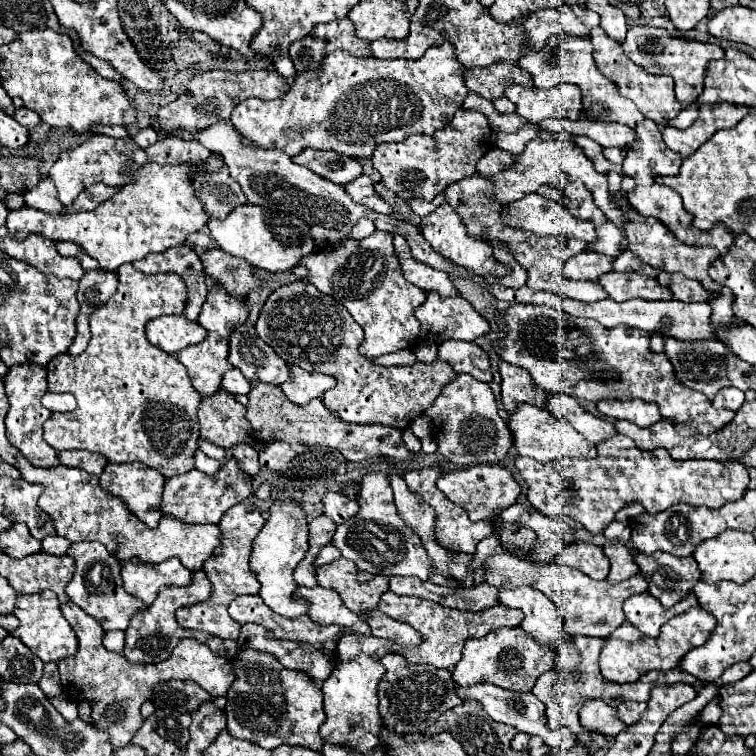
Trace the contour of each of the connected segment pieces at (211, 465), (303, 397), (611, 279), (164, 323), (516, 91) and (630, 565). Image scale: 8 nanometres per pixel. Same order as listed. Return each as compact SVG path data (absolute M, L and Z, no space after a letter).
M197 451L197 455L195 455L195 469L205 473L205 475L209 475L209 477L213 477L221 469L221 463L215 461L215 459L209 459L203 451Z
M297 365L291 367L291 375L293 375L293 379L279 387L287 395L287 399L291 399L295 405L301 405L301 407L307 405L311 399L319 399L325 391L333 389L337 383L331 375L303 371Z
M605 273L599 277L601 285L615 301L627 299L647 299L647 301L669 301L673 299L669 287L659 285L657 279L641 275L641 273Z
M163 315L147 323L149 343L173 355L189 345L201 343L205 335L207 331L199 323L189 321L185 315Z
M563 83L549 91L511 85L505 89L505 97L517 107L515 113L529 123L539 123L543 119L581 119L581 91L577 85Z
M621 541L605 543L603 551L605 551L605 557L611 563L611 571L609 571L609 577L607 577L609 583L619 583L619 581L625 581L625 579L633 577L635 573L639 573L639 567L635 565L633 553Z

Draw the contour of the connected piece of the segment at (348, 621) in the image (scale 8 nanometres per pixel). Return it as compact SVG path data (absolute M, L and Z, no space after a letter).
M299 587L297 593L293 593L297 599L307 599L309 601L309 615L319 623L319 625L329 625L329 623L339 623L345 627L345 633L353 631L353 625L359 621L359 617L349 611L337 593L325 587Z

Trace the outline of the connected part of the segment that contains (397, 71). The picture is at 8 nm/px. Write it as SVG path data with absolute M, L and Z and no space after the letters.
M443 43L443 45L437 45L437 47L431 47L425 51L425 55L421 59L415 59L415 61L405 61L405 59L375 59L375 57L365 57L365 59L357 59L355 55L349 55L347 51L337 51L333 55L327 55L321 63L319 69L315 71L301 71L297 73L295 77L295 85L279 99L273 99L273 101L263 101L263 99L245 99L241 101L235 109L233 109L233 115L231 115L231 123L237 127L237 131L241 131L243 139L251 145L259 145L259 147L275 147L275 149L281 149L285 151L289 157L295 157L299 155L303 149L333 149L337 153L343 153L347 157L367 157L371 159L375 147L379 143L385 143L385 141L401 141L405 137L409 137L411 133L425 133L425 135L433 135L437 129L443 129L451 119L453 119L453 113L463 105L469 89L465 87L465 69L461 67L461 63L455 59L455 47L451 43Z

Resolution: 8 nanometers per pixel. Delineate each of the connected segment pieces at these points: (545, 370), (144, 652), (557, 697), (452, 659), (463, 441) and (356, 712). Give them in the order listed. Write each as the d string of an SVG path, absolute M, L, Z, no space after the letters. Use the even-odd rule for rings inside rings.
M513 305L505 315L507 323L507 337L499 341L495 351L499 357L511 365L523 367L533 383L547 393L565 393L571 397L587 399L587 401L601 401L601 399L643 399L647 403L657 403L661 415L665 419L675 421L675 429L683 431L685 435L711 435L719 431L733 419L733 411L715 409L711 401L697 391L683 387L675 375L671 373L671 363L665 353L655 353L649 349L649 331L641 331L635 327L613 327L607 329L597 321L567 321L563 313L543 305Z
M195 571L193 573L193 583L189 583L189 587L163 587L159 591L157 599L145 611L133 615L133 619L129 623L129 629L125 631L125 657L131 663L161 663L171 655L171 651L175 649L175 645L181 639L193 637L199 643L209 645L209 649L213 653L217 653L217 655L221 655L225 659L235 659L237 641L225 641L225 639L219 639L219 637L213 637L213 635L205 635L201 631L189 631L189 629L179 627L179 623L175 621L175 611L181 605L201 603L201 601L205 601L209 597L209 591L211 591L211 583L205 577L205 571Z
M577 635L577 637L573 637L573 643L575 643L575 647L579 649L579 653L581 653L581 665L579 665L579 671L577 673L573 673L571 677L565 677L565 681L563 681L563 677L559 675L559 673L555 673L555 671L549 671L549 673L543 673L537 681L539 683L535 683L535 687L533 687L533 693L537 695L537 699L539 701L543 701L545 703L545 707L547 707L547 719L549 719L549 727L553 729L557 729L557 727L569 727L577 737L579 737L579 743L581 743L581 747L585 747L587 749L587 753L599 753L599 751L607 751L609 747L611 747L611 739L609 737L603 737L603 735L597 735L597 733L591 733L591 731L587 731L587 729L583 729L581 725L579 725L579 721L577 721L577 715L579 715L579 711L581 711L581 703L585 701L585 699L601 699L608 705L612 707L617 707L617 713L619 713L619 719L625 723L625 725L629 725L629 723L637 723L639 719L641 719L641 715L643 715L643 711L645 711L645 703L639 702L647 702L650 696L650 690L655 685L670 685L675 684L677 682L686 682L691 685L695 685L697 681L695 681L695 677L681 671L677 668L668 670L666 672L655 671L655 675L653 673L647 673L649 675L649 681L655 682L653 684L647 683L647 675L643 675L639 681L641 681L641 685L639 685L639 681L637 683L629 683L629 685L619 685L619 683L609 683L605 677L601 674L599 669L599 657L601 653L601 645L603 645L603 639L597 639L597 637L581 637L581 635Z
M390 590L381 596L379 610L397 621L409 623L411 627L415 627L415 631L423 639L423 643L419 647L401 649L401 647L389 645L389 653L403 653L403 657L409 663L429 663L429 665L445 667L445 669L453 669L457 665L457 661L461 659L463 643L469 637L485 637L487 633L491 633L499 627L517 627L523 621L523 611L509 609L505 605L491 607L491 609L485 609L479 613L471 613L471 611L459 611L459 609L445 609L433 601L425 601L419 597L401 597Z
M457 375L453 383L443 387L441 395L425 411L433 421L433 437L437 441L439 453L459 467L479 465L479 463L499 463L513 445L511 431L507 423L497 413L497 403L493 391L487 383L473 379L471 375Z
M359 655L351 661L339 661L323 683L323 699L327 721L321 725L321 737L327 739L329 733L339 731L347 739L347 747L359 753L369 753L379 743L381 731L381 715L377 711L377 683L385 675L385 667L379 659L369 659L367 655Z

